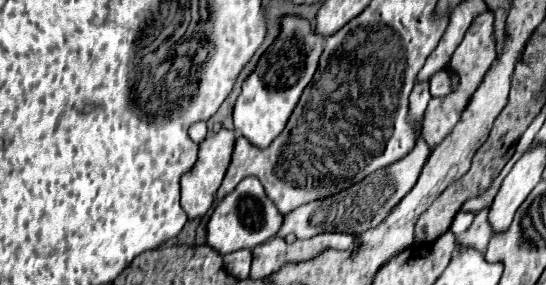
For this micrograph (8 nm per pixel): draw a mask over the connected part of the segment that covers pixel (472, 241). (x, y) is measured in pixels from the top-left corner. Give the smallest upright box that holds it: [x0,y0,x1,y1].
[456,210,492,254]

